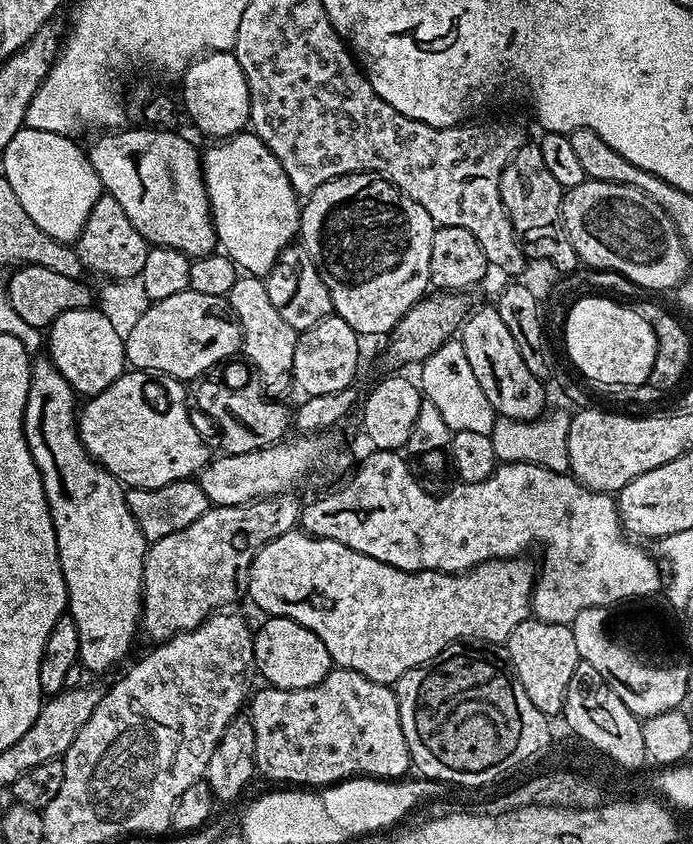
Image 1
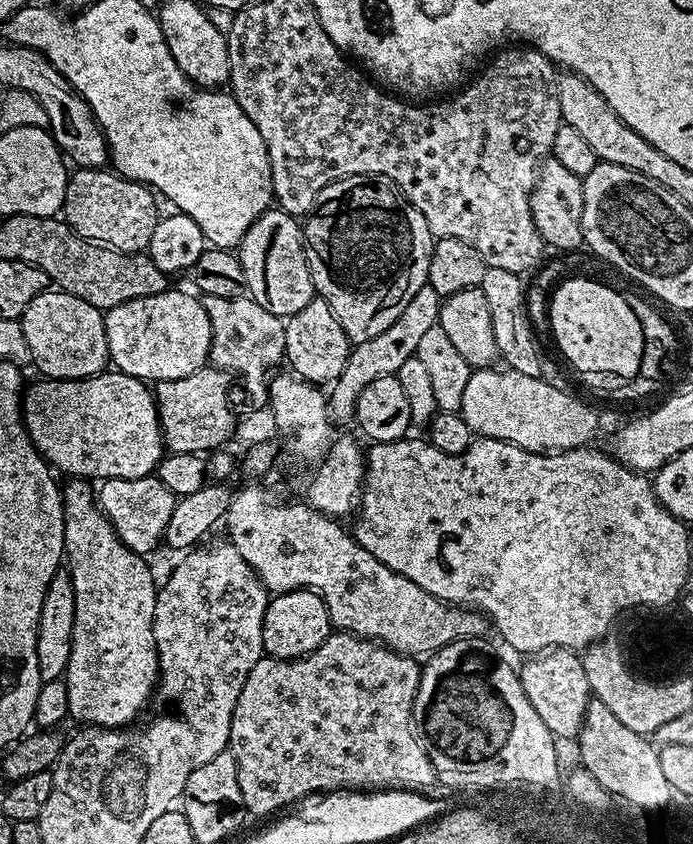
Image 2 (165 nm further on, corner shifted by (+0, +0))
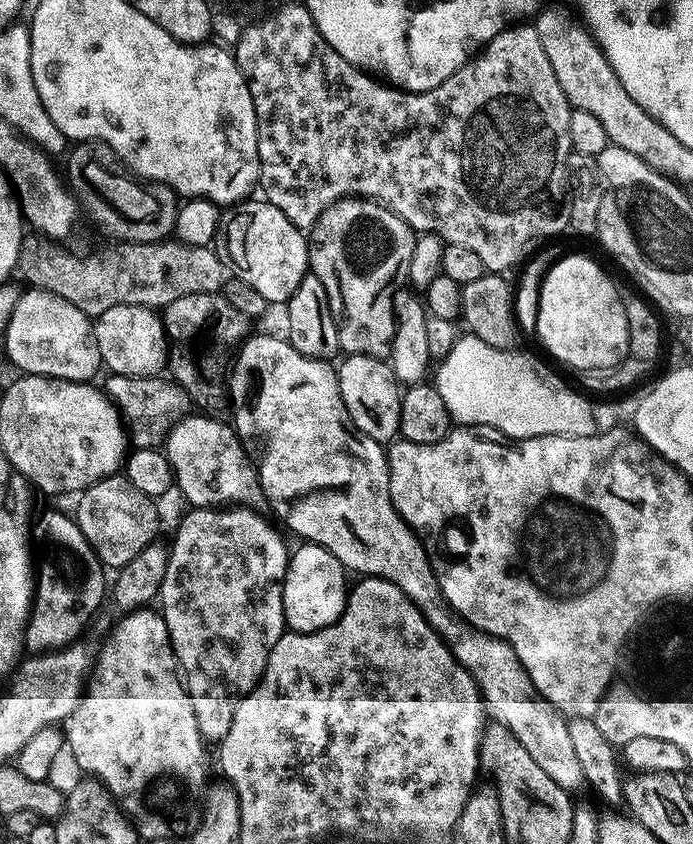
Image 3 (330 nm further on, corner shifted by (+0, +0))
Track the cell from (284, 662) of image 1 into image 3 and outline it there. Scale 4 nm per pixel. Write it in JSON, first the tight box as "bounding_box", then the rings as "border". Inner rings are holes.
{"bounding_box":[282,542,349,632],"border":[[[307,542],[299,546],[301,548],[291,549],[282,581],[284,623],[294,632],[317,632],[333,624],[346,606],[349,590],[349,585],[344,584],[346,569],[322,546]]]}

